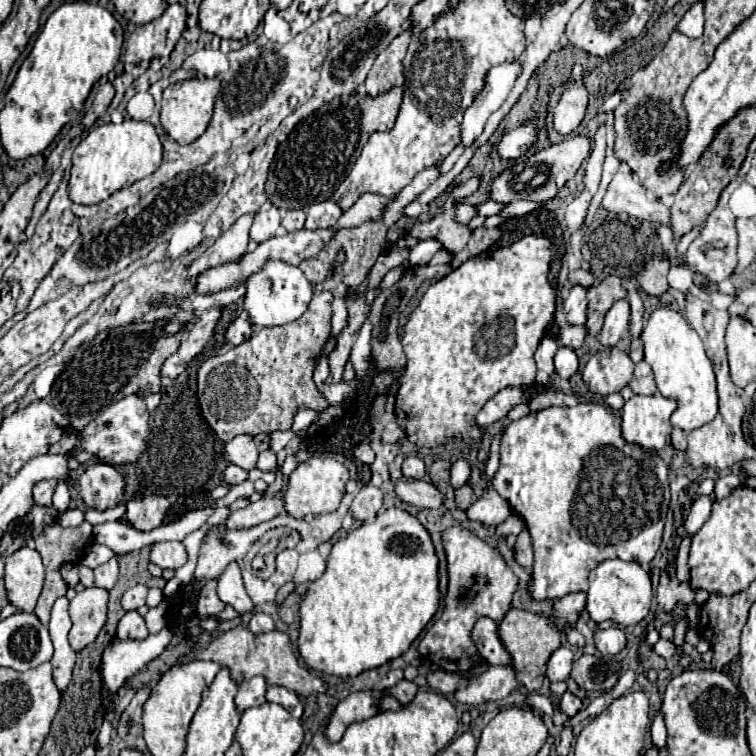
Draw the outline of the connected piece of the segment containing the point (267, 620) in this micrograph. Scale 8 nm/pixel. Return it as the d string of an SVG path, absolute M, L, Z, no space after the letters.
M252 613L248 621L248 629L252 633L268 633L268 631L274 631L274 621L266 613Z

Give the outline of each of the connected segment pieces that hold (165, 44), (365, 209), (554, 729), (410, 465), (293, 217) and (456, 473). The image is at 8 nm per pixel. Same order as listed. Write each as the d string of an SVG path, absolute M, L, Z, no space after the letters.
M168 5L166 11L146 23L136 27L136 31L126 41L126 63L140 63L172 53L182 31L186 27L186 9L182 5Z
M364 193L342 217L340 217L340 227L358 227L368 219L378 219L382 213L386 197L374 195L374 193Z
M556 708L553 716L542 714L542 719L546 727L549 729L549 734L560 736L560 733L564 728L563 725L568 717Z
M408 455L402 463L402 473L406 479L422 479L426 475L424 461L418 455Z
M286 211L284 219L282 219L282 227L286 231L298 231L304 227L304 219L306 219L304 211Z
M458 459L454 465L452 465L452 471L450 471L450 483L454 489L458 489L468 483L470 479L470 461L466 459Z

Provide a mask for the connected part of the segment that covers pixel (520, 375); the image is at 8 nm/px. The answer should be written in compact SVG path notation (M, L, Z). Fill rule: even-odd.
M528 235L510 247L484 251L468 259L426 289L402 327L400 339L408 363L396 395L396 421L410 443L418 447L438 447L452 439L460 439L464 445L478 443L484 437L484 429L476 423L482 405L502 387L534 383L534 351L556 309L556 289L548 283L550 259L550 241Z

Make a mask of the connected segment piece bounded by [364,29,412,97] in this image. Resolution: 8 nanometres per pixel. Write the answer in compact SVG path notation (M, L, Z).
M402 31L374 61L368 77L364 81L366 93L370 97L378 97L390 91L396 85L404 83L404 65L402 59L406 57L406 47L410 43L412 31Z

